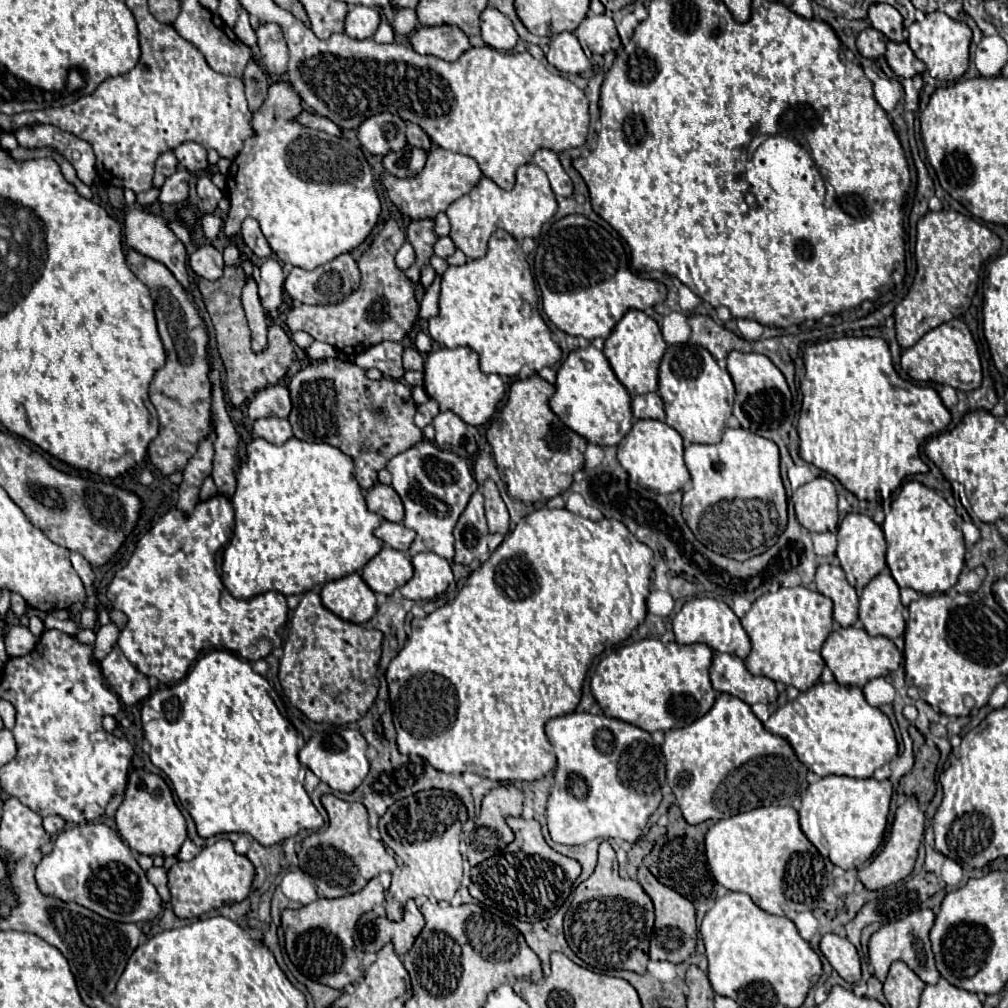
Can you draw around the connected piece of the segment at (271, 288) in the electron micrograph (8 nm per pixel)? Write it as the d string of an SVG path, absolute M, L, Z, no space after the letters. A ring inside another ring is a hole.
M266 259L260 267L260 283L258 283L258 295L262 299L262 307L266 307L266 317L276 323L280 315L282 305L282 283L284 283L284 271L276 259Z

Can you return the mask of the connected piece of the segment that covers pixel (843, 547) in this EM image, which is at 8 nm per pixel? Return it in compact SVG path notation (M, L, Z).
M850 513L842 519L838 527L838 549L836 557L840 561L840 567L846 573L848 583L856 589L862 591L878 573L886 569L886 541L880 525L876 525L870 517L862 513Z

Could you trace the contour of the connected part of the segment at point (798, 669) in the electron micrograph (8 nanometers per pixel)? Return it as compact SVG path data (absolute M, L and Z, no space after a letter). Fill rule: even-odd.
M788 571L776 591L766 589L756 601L736 595L731 608L752 641L752 651L744 659L746 669L752 675L764 675L772 681L792 685L798 691L806 691L818 683L824 669L820 649L832 631L832 601L828 597L810 591L810 585L804 585L798 573ZM738 609L744 609L742 617L736 613Z

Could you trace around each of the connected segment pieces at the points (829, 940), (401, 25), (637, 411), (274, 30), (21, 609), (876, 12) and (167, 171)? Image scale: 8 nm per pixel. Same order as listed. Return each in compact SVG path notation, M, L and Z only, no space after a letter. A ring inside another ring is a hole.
M828 933L820 941L820 951L846 983L860 981L860 957L848 939Z
M400 9L394 17L394 31L396 33L402 33L402 35L410 35L414 29L418 29L418 17L416 17L416 11L414 9Z
M646 393L632 399L632 413L636 419L658 419L664 421L664 407L658 393Z
M260 23L256 29L256 37L262 63L266 65L268 73L282 75L288 63L288 45L284 41L282 29L276 23Z
M12 593L12 595L10 595L10 609L14 611L16 617L24 617L28 605L26 605L26 601L24 601L18 593Z
M886 3L870 5L868 19L870 19L870 25L874 29L882 31L890 41L894 41L894 43L906 41L904 25L902 25L902 15L892 5L886 5Z
M168 151L168 153L164 153L164 155L160 155L158 157L158 161L156 161L156 173L154 173L154 185L156 187L160 187L162 185L162 181L168 177L168 175L172 175L174 171L178 171L178 161L176 161L176 157Z

